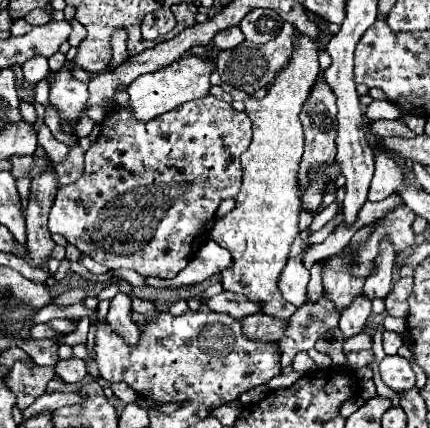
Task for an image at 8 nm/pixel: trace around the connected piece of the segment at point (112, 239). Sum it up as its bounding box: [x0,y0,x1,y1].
[48,88,252,278]

